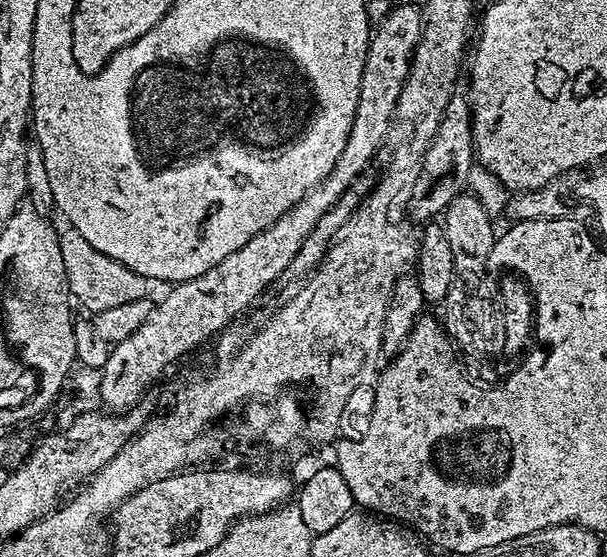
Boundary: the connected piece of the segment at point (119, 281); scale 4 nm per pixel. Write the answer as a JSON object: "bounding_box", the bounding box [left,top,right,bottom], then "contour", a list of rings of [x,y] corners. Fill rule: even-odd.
{"bounding_box":[59,225,150,313],"contour":[[[71,225],[62,226],[59,231],[61,252],[65,265],[65,276],[69,279],[69,289],[74,300],[77,299],[89,310],[96,313],[103,309],[112,309],[115,305],[124,305],[127,301],[139,301],[150,294],[150,280],[139,273],[127,269],[119,261],[99,253],[89,242]]]}

